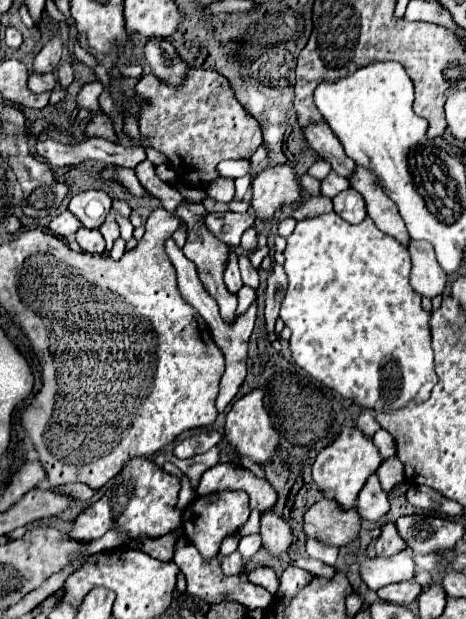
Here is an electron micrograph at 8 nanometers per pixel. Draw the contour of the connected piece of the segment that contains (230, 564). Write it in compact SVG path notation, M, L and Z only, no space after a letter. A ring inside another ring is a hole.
M236 550L236 552L230 554L230 556L222 556L222 558L220 558L220 568L222 568L222 572L224 572L226 576L240 574L240 572L244 570L244 566L242 566L242 558L240 558L240 552Z

